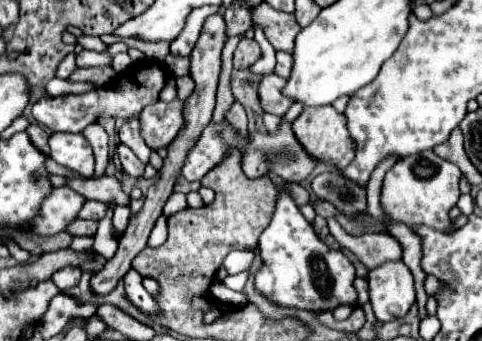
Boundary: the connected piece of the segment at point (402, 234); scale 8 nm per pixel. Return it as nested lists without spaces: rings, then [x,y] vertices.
[[[393,224],[389,228],[389,232],[401,242],[403,246],[403,262],[407,264],[407,268],[411,270],[413,278],[415,278],[415,292],[417,292],[417,306],[419,306],[419,318],[427,318],[427,294],[423,288],[423,282],[427,278],[425,270],[421,268],[421,258],[423,258],[423,244],[421,244],[421,236],[415,234],[413,230],[409,230],[403,224]]]

